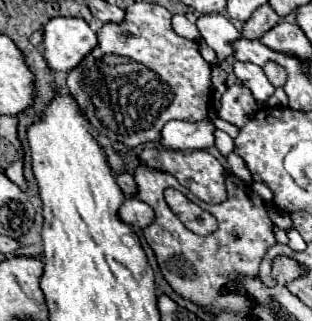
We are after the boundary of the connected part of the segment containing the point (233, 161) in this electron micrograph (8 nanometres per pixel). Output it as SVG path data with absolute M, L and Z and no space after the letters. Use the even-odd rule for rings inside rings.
M230 153L227 156L227 162L232 174L238 176L238 178L242 178L242 180L246 180L248 184L252 184L252 182L254 182L254 180L252 180L250 170L246 168L244 161L237 154Z

